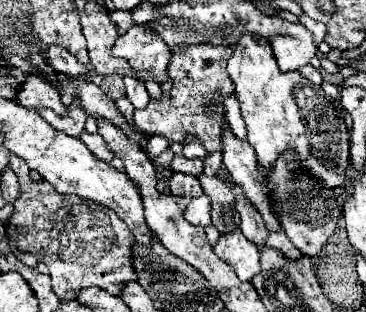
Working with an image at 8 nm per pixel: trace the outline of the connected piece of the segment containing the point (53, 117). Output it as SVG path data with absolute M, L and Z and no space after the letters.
M72 102L68 110L70 110L68 116L58 116L58 114L54 114L54 110L36 108L36 112L38 112L50 126L54 126L56 130L62 130L62 132L68 134L68 136L80 136L80 132L84 130L84 122L86 122L88 114L80 108L78 102Z

